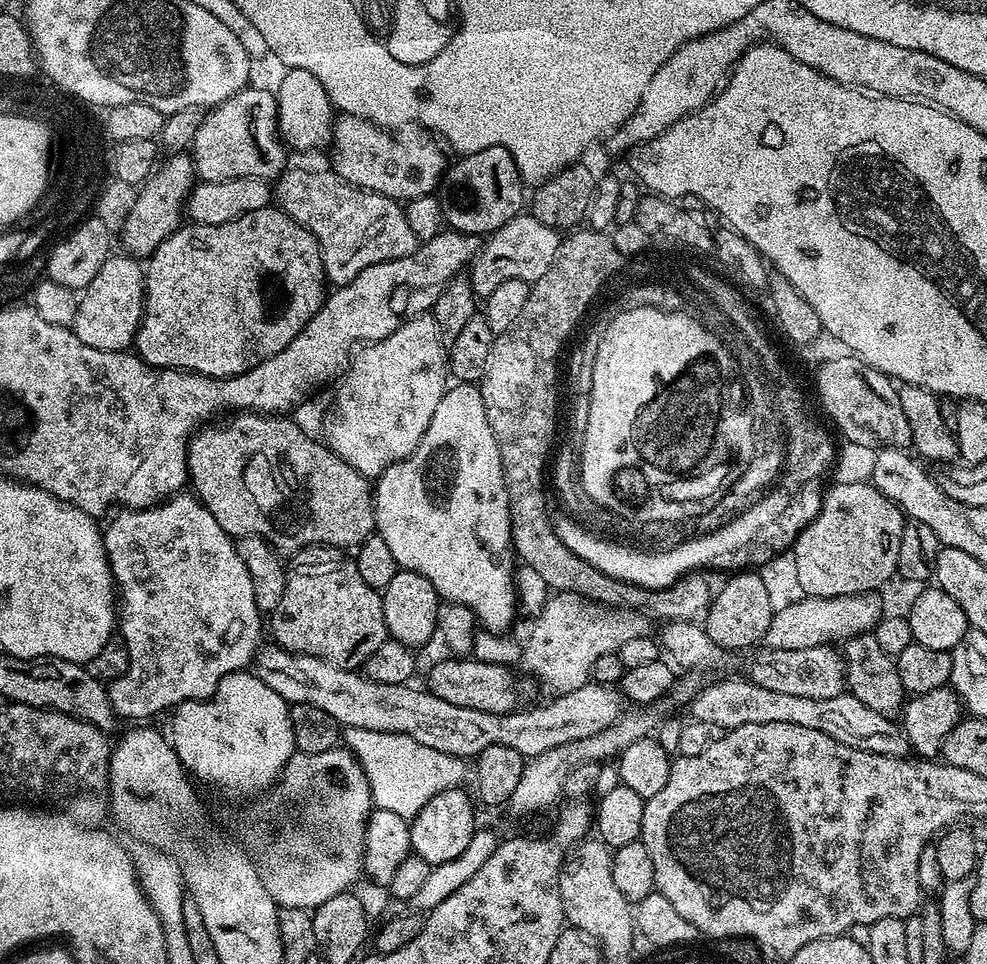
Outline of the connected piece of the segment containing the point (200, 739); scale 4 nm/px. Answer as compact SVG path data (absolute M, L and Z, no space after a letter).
M255 671L231 672L218 682L216 692L209 700L184 700L176 705L171 713L172 748L185 769L197 781L205 780L206 783L213 784L232 796L255 798L267 792L279 780L281 771L293 754L289 707L282 697L270 690L270 686L266 686L266 682L257 678Z

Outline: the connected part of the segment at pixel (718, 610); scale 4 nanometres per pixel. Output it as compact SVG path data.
M740 570L727 578L729 580L726 582L724 580L713 595L712 603L703 617L702 626L706 630L706 634L710 634L716 647L721 650L748 648L751 644L756 643L759 645L763 641L766 630L770 627L773 616L765 583L762 582L759 571L756 570Z

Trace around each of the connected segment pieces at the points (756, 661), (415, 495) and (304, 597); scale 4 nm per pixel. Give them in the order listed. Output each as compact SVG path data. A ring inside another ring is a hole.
M823 646L802 650L778 650L761 647L756 657L748 664L747 679L758 686L766 686L766 690L779 690L781 694L794 694L798 698L834 698L845 691L844 657L835 647Z
M476 384L463 385L464 405L460 413L451 402L438 409L422 442L404 460L381 472L374 480L376 532L390 546L397 565L405 572L422 574L436 587L441 601L469 607L487 631L497 634L508 630L518 615L514 587L514 545L512 515L502 470L500 447L486 418L486 406Z
M348 558L348 560L340 560L337 564L331 564L328 560L320 560L317 564L300 564L296 569L291 569L288 572L286 586L282 590L282 602L278 602L278 606L270 614L271 639L288 652L301 652L303 656L317 656L323 660L329 660L331 664L336 664L339 668L359 669L368 661L370 654L374 654L374 650L378 650L378 646L382 646L382 642L389 639L388 627L386 626L386 618L382 614L382 602L380 598L381 593L377 589L366 586L362 574L358 574L358 566L355 559Z

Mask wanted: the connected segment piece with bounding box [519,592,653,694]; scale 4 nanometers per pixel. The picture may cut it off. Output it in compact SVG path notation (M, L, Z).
M577 592L549 595L541 612L531 622L532 633L528 641L523 641L519 663L524 664L530 675L537 676L552 694L578 690L592 680L594 662L598 662L602 654L619 653L622 642L653 631L653 621L649 617L630 608L605 606Z

